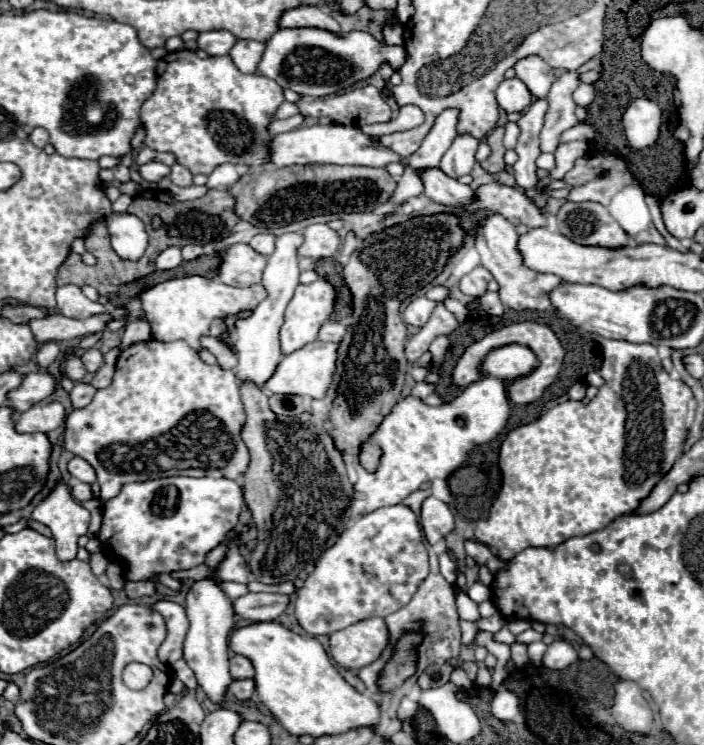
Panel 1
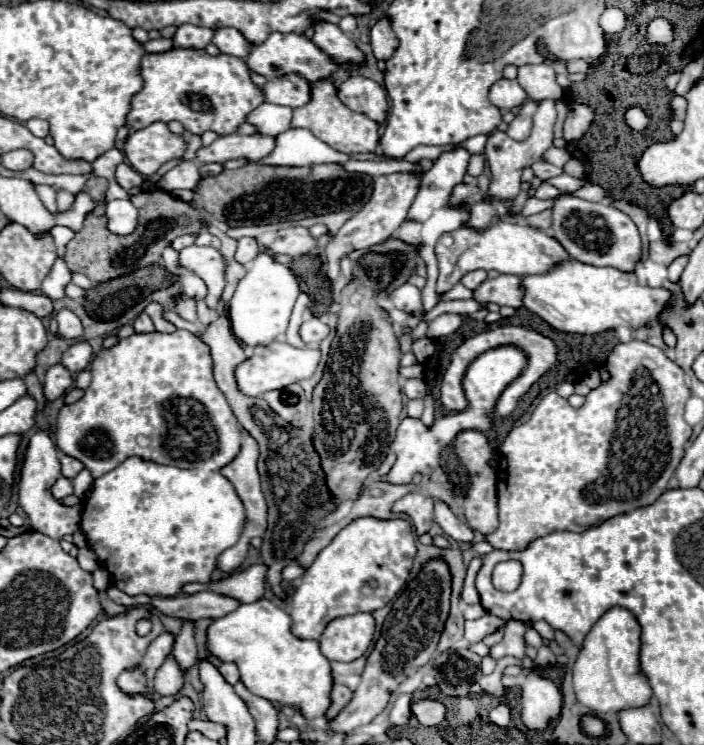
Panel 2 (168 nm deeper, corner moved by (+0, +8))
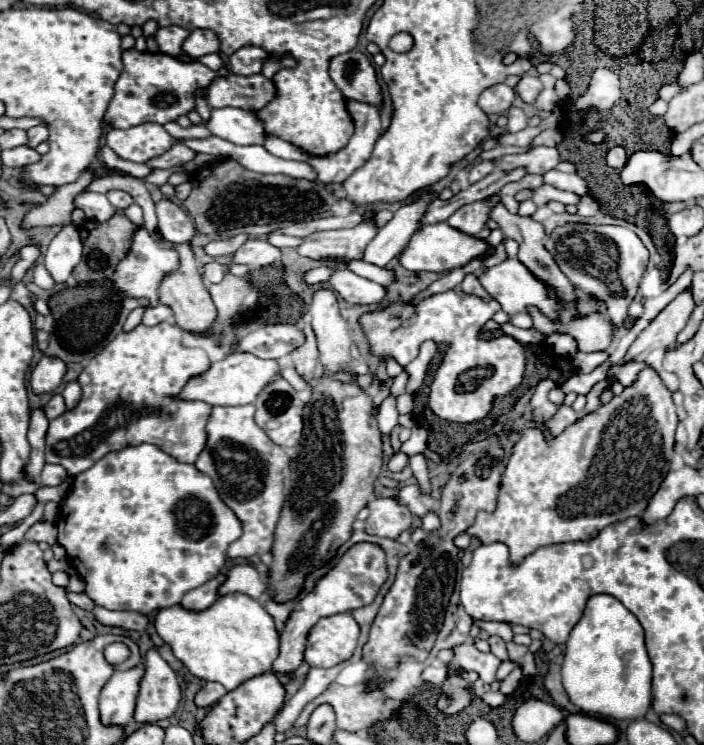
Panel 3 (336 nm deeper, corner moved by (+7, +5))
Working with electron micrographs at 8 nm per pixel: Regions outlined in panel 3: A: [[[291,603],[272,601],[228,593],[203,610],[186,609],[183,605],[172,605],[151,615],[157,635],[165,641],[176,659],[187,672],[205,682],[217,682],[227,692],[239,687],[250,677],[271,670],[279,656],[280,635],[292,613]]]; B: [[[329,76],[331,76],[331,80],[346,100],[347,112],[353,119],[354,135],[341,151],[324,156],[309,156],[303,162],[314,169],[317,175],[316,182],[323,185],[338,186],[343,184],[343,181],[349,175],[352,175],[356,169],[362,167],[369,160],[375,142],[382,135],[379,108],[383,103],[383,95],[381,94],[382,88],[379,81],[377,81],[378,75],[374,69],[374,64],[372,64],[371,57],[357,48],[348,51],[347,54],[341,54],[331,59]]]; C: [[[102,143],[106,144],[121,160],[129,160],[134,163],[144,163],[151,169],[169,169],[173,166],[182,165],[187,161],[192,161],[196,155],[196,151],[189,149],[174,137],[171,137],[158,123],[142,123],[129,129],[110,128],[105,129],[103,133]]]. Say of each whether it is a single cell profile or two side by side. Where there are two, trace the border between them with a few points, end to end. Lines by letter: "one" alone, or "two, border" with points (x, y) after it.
A: two, border (264, 602), (266, 612), (272, 618), (274, 628), (279, 635)
B: two, border (346, 100), (359, 100), (374, 104), (378, 108)
C: two, border (181, 141), (174, 143), (166, 151), (153, 156), (144, 163)

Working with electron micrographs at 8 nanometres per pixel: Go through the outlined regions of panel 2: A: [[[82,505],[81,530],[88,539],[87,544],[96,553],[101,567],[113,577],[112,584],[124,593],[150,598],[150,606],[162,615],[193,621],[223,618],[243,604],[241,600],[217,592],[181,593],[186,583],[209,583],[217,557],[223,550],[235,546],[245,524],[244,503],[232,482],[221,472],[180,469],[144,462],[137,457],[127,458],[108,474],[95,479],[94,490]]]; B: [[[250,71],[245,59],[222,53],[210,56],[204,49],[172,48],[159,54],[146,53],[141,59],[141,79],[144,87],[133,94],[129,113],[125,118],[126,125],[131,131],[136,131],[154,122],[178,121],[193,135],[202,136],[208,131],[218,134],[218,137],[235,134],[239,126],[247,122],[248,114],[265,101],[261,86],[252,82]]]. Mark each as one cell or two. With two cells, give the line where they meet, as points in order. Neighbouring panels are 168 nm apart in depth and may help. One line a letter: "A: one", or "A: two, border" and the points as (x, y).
A: two, border (180, 593), (171, 596), (152, 596), (150, 598)
B: one

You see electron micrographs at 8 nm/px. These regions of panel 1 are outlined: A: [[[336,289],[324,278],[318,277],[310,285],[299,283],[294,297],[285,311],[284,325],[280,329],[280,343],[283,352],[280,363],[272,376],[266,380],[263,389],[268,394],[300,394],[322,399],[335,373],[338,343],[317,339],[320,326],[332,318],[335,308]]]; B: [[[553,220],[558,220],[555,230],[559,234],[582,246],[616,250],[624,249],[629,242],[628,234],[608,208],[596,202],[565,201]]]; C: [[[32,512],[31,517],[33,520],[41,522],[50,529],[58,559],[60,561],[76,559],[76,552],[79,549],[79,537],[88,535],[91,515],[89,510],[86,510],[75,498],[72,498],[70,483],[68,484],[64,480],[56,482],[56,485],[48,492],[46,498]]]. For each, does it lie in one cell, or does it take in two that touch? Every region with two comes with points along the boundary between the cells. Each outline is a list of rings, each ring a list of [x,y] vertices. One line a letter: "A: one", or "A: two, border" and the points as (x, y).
A: two, border (316, 339), (308, 341), (298, 349), (283, 354)
B: one
C: one

